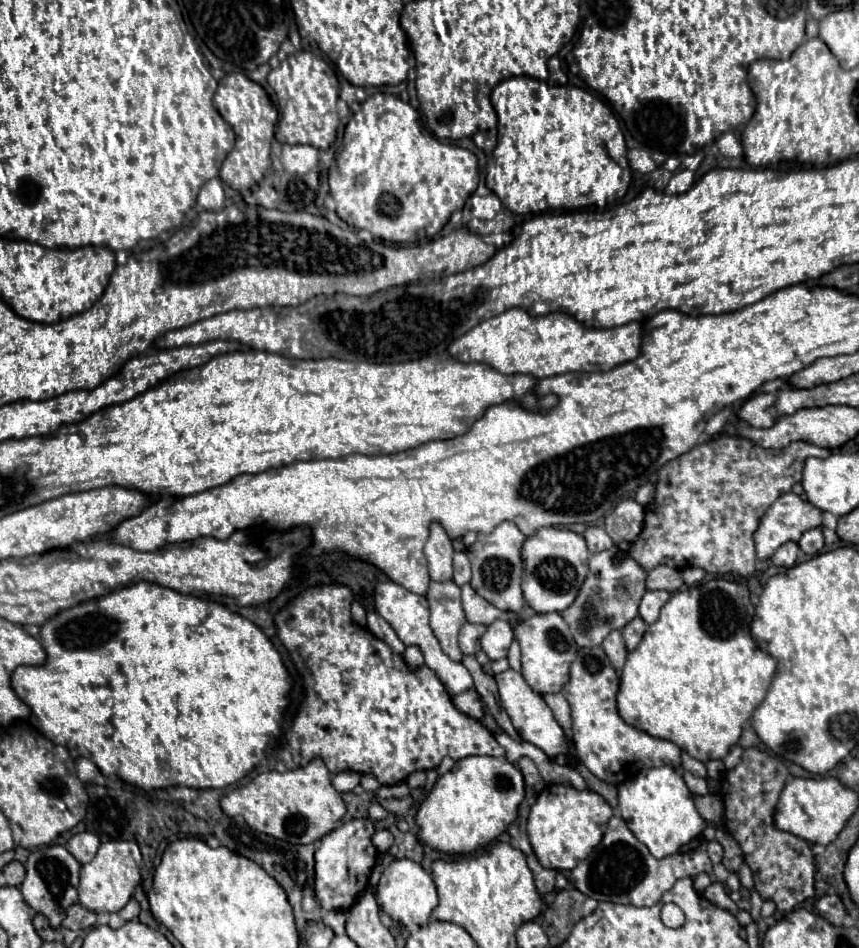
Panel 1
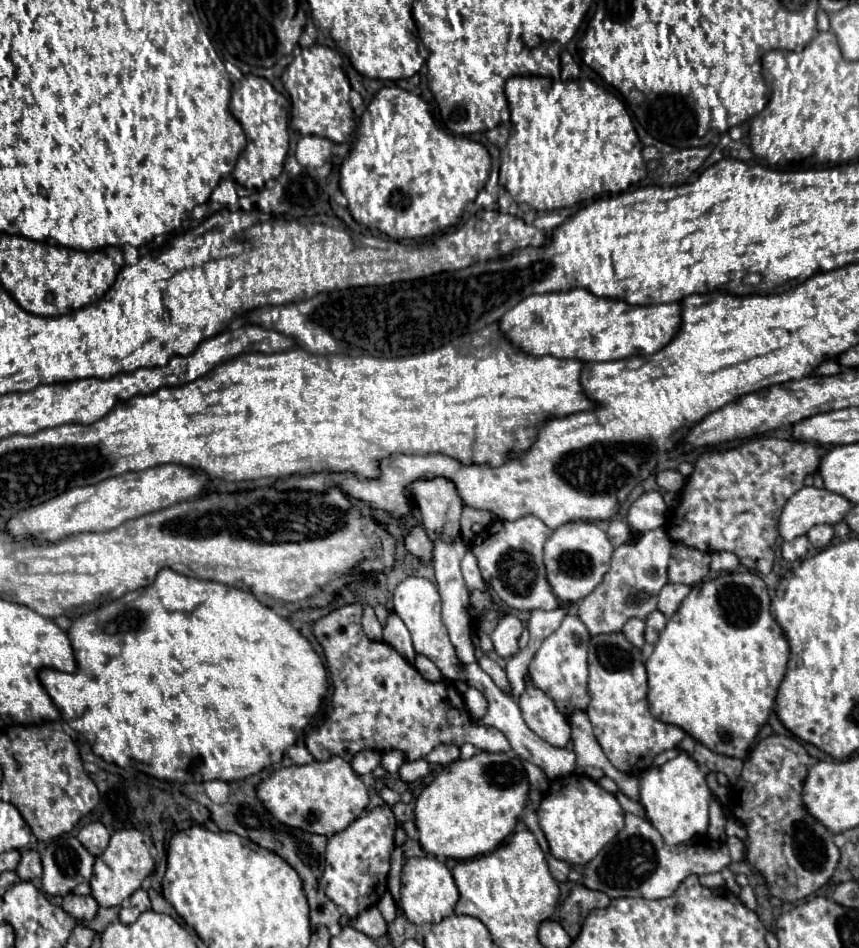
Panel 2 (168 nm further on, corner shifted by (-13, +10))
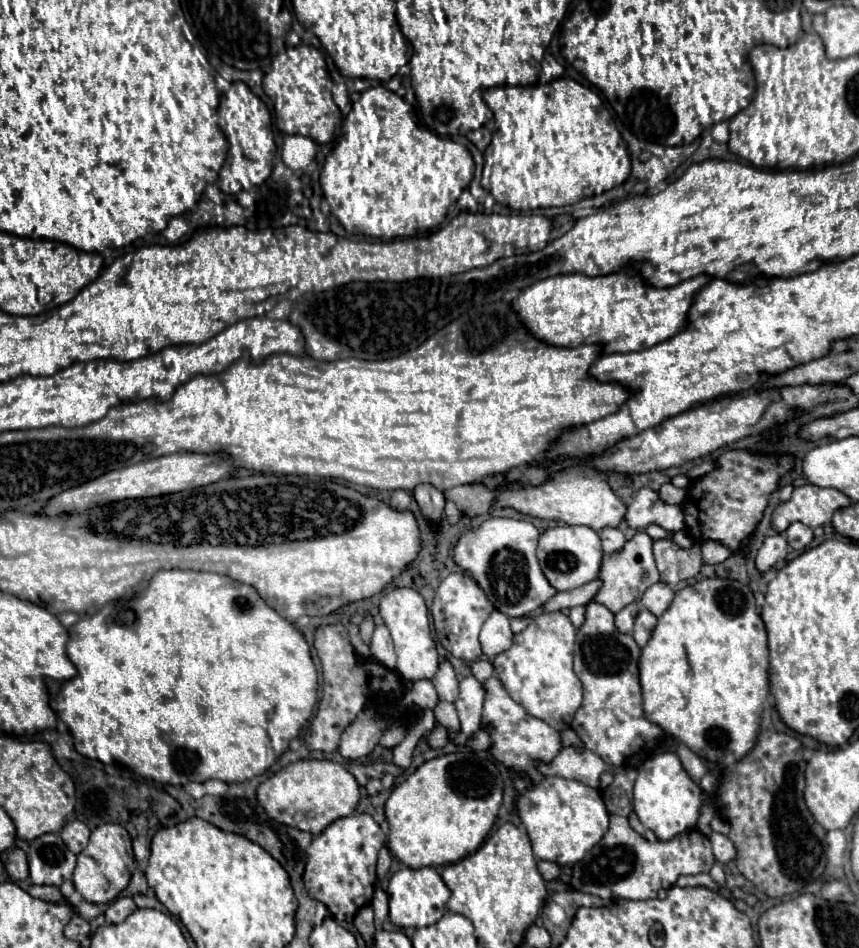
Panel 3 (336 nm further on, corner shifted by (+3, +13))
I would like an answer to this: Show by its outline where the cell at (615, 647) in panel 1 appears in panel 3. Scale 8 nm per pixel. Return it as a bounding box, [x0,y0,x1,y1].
[614,604,638,634]

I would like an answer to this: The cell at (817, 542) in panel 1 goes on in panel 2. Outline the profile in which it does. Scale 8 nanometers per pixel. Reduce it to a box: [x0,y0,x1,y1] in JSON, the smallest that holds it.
[808,525,834,549]

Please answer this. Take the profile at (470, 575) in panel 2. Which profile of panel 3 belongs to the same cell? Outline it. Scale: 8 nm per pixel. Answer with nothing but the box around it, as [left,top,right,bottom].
[432,572,494,662]

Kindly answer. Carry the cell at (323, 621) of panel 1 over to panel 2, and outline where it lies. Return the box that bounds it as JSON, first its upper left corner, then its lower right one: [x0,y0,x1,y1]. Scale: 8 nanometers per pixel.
[306,603,512,761]

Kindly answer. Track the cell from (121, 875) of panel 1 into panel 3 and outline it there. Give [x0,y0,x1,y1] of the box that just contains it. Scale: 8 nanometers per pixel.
[72,824,136,904]

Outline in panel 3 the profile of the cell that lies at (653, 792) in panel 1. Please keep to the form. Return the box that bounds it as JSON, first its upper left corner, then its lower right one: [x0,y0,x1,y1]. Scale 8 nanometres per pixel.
[632,752,704,840]

